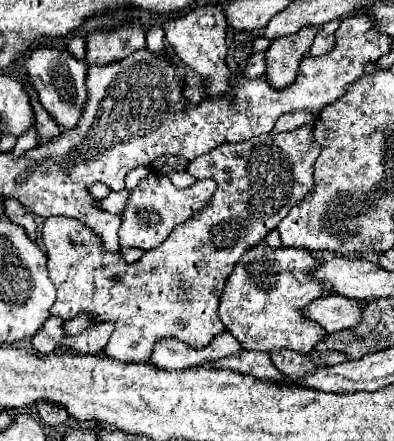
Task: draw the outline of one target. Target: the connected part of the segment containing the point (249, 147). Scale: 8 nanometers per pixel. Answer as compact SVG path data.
M306 124L304 128L296 128L296 132L268 132L264 136L256 136L252 140L244 140L240 144L220 144L216 150L196 158L196 160L190 160L188 162L188 168L186 172L196 176L196 178L212 178L218 182L218 190L214 192L212 196L212 202L202 210L198 212L196 216L192 216L188 222L180 224L178 228L172 230L172 234L168 236L168 240L164 240L164 244L160 244L160 248L154 248L152 252L146 252L138 262L134 264L128 264L126 260L122 260L122 254L118 252L104 252L104 244L100 240L100 236L96 236L92 232L92 228L88 228L86 224L80 224L80 220L72 220L68 216L52 216L52 218L46 218L44 220L44 226L42 226L42 240L44 240L44 246L46 246L46 256L48 256L48 270L50 270L50 280L54 282L56 290L58 290L58 298L54 302L54 306L50 308L50 316L60 316L64 320L70 320L74 318L76 314L80 312L90 312L94 314L96 318L100 318L102 322L116 322L116 328L106 344L106 354L110 358L116 358L116 360L124 360L124 362L148 362L150 356L152 356L152 348L156 344L156 340L164 340L164 338L176 338L184 344L188 344L190 348L204 348L210 344L210 340L224 332L224 324L222 320L218 318L218 300L220 300L220 294L222 294L222 288L224 288L224 282L226 278L232 274L234 270L234 264L240 260L240 256L244 254L244 250L248 250L250 246L254 246L256 242L260 242L270 230L274 230L278 226L280 220L286 218L286 214L290 212L290 208L294 204L298 204L302 200L302 196L308 194L308 190L312 188L314 180L312 180L312 172L314 172L314 160L318 158L320 154L320 146L318 142L314 140L314 126L312 124Z

